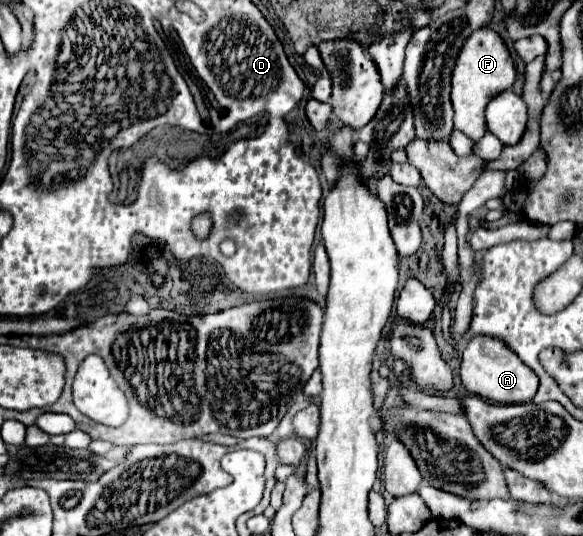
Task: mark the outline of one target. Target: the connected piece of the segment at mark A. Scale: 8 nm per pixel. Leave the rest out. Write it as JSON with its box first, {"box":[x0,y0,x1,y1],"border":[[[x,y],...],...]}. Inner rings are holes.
{"box":[460,337,538,403],"border":[[[474,337],[472,343],[468,343],[466,349],[462,351],[462,363],[460,363],[462,383],[472,395],[478,395],[488,401],[528,403],[536,395],[538,377],[516,355],[510,355],[510,351],[504,351],[504,349],[508,347],[504,347],[504,343],[498,339]]]}

